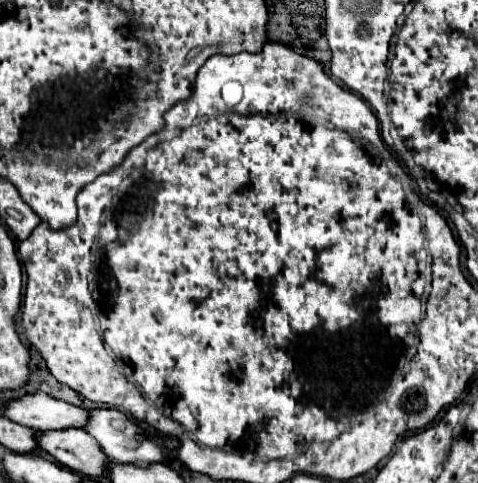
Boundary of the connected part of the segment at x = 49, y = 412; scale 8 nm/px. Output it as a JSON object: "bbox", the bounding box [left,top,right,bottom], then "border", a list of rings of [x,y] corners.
{"bbox":[5,393,89,431],"border":[[[45,393],[25,395],[21,399],[5,403],[5,417],[41,431],[83,429],[89,421],[89,413],[85,409],[57,401]]]}

